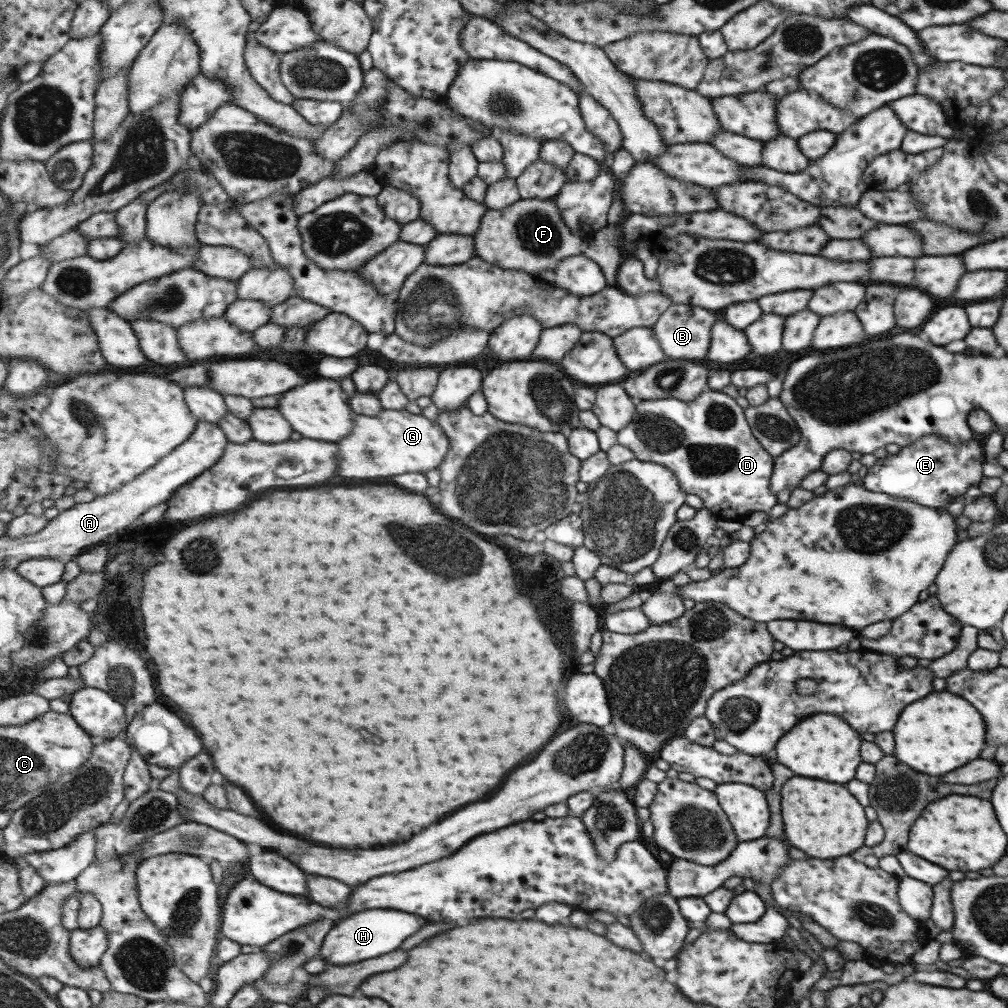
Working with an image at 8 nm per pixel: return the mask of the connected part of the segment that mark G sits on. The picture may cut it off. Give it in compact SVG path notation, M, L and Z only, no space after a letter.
M384 409L377 416L357 416L355 430L339 442L339 476L345 478L387 478L407 472L424 473L437 469L451 451L448 434L437 420L429 420L407 409Z

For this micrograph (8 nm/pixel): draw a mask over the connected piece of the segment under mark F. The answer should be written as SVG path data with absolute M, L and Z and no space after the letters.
M521 199L505 210L489 209L475 234L478 256L509 270L537 275L555 268L563 259L581 255L584 237L573 233L553 199Z

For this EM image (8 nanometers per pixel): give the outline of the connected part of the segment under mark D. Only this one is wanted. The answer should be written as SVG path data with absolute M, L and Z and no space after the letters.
M721 391L701 392L695 402L637 400L631 424L617 436L618 443L630 448L636 459L656 462L676 473L681 488L701 498L704 508L714 515L721 510L767 513L782 499L769 491L774 458L753 438L741 408Z

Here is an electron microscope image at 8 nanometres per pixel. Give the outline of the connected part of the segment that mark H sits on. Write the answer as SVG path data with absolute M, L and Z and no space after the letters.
M367 910L359 912L341 924L337 924L331 934L325 940L325 946L319 956L325 958L331 964L353 964L369 958L377 958L381 954L397 950L407 938L417 934L423 926L427 926L427 920L421 916L403 916L401 910Z

